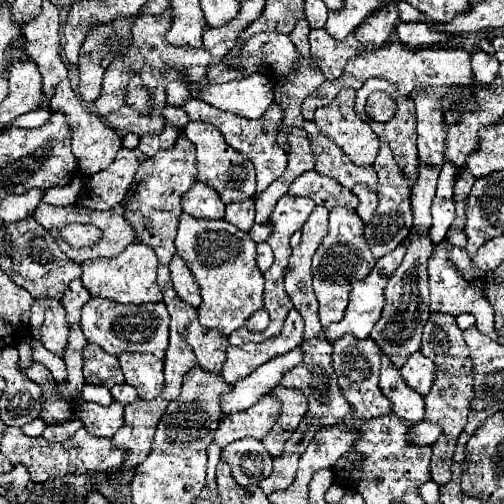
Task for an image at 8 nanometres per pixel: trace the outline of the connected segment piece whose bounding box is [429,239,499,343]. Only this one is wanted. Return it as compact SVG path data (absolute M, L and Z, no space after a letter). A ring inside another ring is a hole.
M443 239L439 245L435 245L433 255L429 257L429 291L431 291L431 311L439 311L439 313L449 313L449 315L459 315L459 313L473 313L477 323L475 327L487 335L489 339L499 343L499 335L493 329L493 307L487 299L483 297L475 297L475 289L471 289L471 283L465 281L465 277L461 275L461 271L449 261L449 251L451 251L451 243L447 239Z

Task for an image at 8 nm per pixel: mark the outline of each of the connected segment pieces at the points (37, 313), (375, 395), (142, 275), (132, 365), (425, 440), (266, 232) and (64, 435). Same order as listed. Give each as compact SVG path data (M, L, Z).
M35 299L29 319L31 335L45 345L57 357L65 357L65 347L69 339L69 321L61 301L55 299Z
M343 335L333 343L333 369L339 377L339 387L343 397L353 407L353 415L357 419L371 419L385 413L391 413L391 401L383 397L381 389L377 387L377 371L381 369L381 349L375 345L371 337L357 339L353 335Z
M133 243L113 259L89 259L81 263L81 281L93 297L111 299L123 305L141 305L149 301L161 301L161 289L157 285L157 255L149 245Z
M147 353L117 355L125 383L133 385L141 399L155 399L163 387L163 361Z
M419 421L411 429L411 441L417 445L433 445L439 439L439 425L431 425L431 421Z
M265 223L265 225L253 225L251 231L249 231L249 235L251 235L251 239L253 239L255 243L263 243L263 241L267 241L267 237L269 237L271 233L273 233L271 223Z
M73 419L73 421L67 421L67 425L49 425L41 437L47 439L47 441L53 441L53 443L63 443L67 441L77 429L81 429L83 423L79 419Z

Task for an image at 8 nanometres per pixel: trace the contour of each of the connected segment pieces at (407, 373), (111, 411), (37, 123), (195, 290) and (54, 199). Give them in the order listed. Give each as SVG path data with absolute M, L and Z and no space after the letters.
M415 353L415 357L409 357L409 361L399 369L403 381L415 389L417 393L421 393L423 397L429 393L431 389L431 377L433 377L433 367L431 361L427 361L421 353Z
M117 401L111 407L84 402L79 412L79 419L91 435L113 437L117 429L123 425L123 405Z
M35 109L35 111L15 119L9 127L41 127L47 119L49 119L49 109Z
M179 255L173 257L173 261L171 261L169 267L171 267L171 281L173 281L173 287L175 287L177 295L183 301L187 301L189 305L199 307L201 305L201 291L199 291L197 279L189 271L189 267L181 261Z
M77 177L73 179L71 183L67 183L65 187L55 187L55 189L49 189L45 191L43 195L43 201L53 205L53 207L67 207L67 205L73 205L77 201L77 195L81 191L81 185L83 181Z

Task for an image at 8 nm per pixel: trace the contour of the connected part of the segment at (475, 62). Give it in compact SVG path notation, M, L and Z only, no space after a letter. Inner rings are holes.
M477 49L471 53L471 65L475 73L475 81L491 83L499 71L499 61L495 55L487 55L485 51Z

